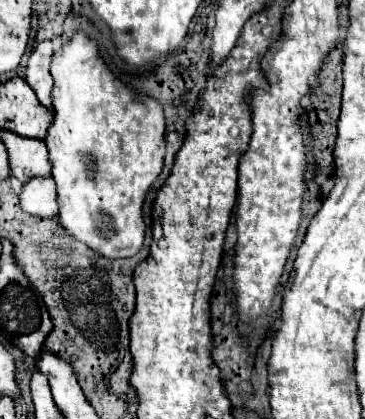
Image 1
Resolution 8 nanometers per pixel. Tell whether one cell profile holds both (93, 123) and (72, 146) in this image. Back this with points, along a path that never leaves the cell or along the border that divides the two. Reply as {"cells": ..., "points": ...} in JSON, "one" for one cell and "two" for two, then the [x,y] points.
{"cells":"one","points":[[81,135]]}

